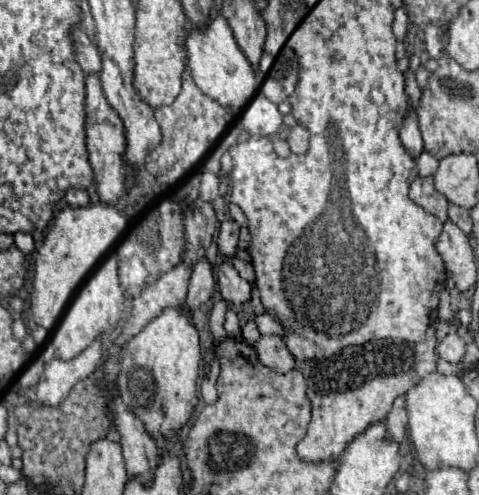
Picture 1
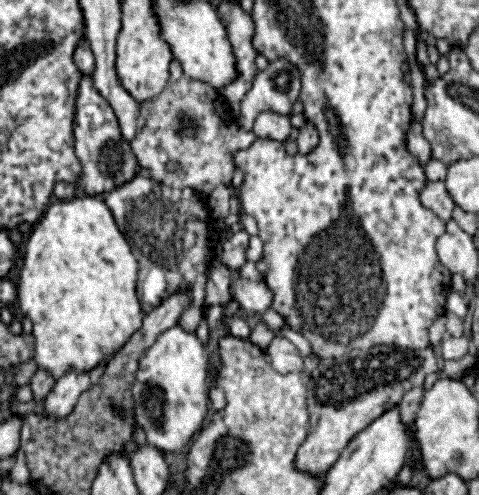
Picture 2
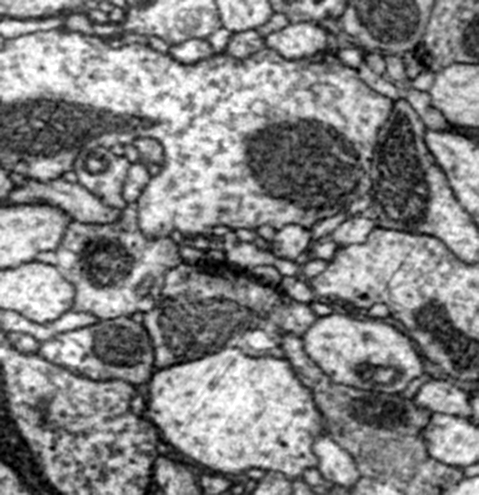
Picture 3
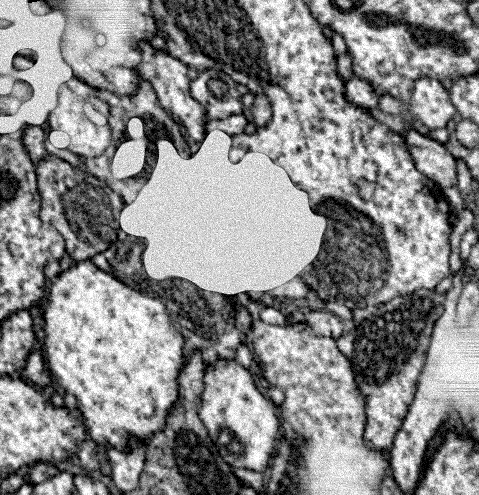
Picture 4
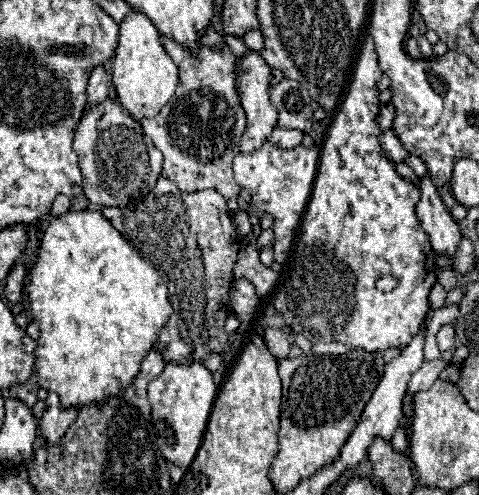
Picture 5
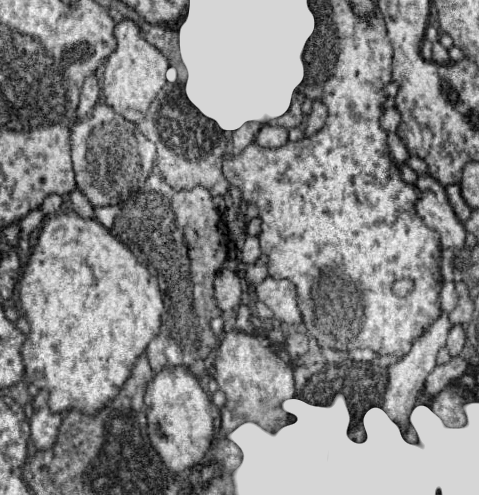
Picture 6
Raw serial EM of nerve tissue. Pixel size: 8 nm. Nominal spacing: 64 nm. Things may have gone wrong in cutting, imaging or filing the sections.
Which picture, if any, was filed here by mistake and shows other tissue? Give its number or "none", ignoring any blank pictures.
none

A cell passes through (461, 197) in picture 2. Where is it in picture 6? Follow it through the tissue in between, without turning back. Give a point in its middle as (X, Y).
(478, 184)

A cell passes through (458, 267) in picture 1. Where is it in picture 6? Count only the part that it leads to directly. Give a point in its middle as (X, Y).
(433, 206)

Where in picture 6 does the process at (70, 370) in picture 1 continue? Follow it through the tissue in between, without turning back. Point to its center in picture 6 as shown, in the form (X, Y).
(45, 425)

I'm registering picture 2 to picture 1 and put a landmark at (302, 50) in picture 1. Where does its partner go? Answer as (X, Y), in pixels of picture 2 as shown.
(309, 55)

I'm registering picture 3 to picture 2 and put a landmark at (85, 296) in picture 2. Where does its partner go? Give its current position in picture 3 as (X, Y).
(243, 409)

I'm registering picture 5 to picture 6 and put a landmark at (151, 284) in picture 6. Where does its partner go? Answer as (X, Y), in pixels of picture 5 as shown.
(162, 288)

